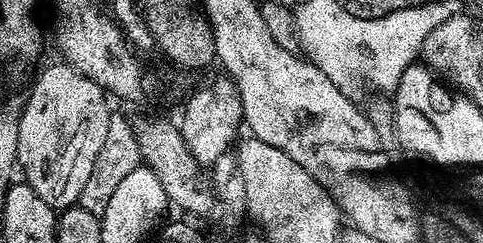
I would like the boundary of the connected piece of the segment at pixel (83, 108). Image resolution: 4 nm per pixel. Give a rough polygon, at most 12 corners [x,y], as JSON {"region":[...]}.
{"region":[[63,61],[32,83],[16,161],[46,205],[80,202],[104,88]]}

